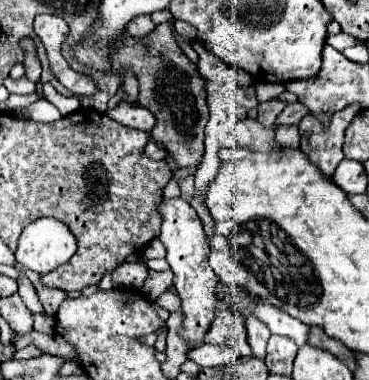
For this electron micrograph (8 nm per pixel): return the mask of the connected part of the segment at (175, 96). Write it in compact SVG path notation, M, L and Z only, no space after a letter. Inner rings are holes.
M174 19L154 27L154 33L138 45L130 35L122 41L122 49L114 53L112 61L116 69L130 67L138 85L140 95L138 103L152 111L158 119L154 125L152 139L166 145L166 151L172 155L178 167L198 167L204 155L204 127L208 123L208 105L206 105L206 85L196 65L182 53L180 45L172 35Z

